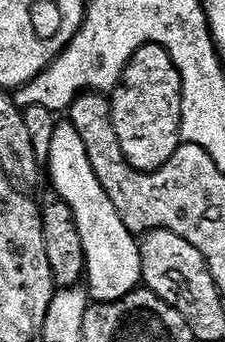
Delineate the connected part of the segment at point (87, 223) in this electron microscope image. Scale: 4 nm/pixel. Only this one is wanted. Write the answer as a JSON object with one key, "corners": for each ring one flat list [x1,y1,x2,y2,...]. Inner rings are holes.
{"corners":[[70,120,56,121,45,170,51,173,54,193,59,194,69,208,73,208,73,220,77,220,77,232,81,232,81,244,85,244,85,286,90,297,96,303,121,300,140,285,139,267,135,264,127,266,127,229,121,216,117,216,117,208,113,208,113,200,109,200,105,188,101,188,97,172,93,172,93,164,89,164,85,143]]}

